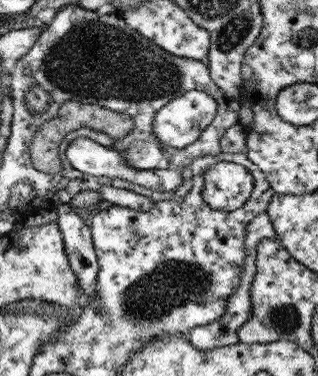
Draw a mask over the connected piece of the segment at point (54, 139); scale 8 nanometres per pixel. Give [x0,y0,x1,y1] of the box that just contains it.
[30,101,134,175]

